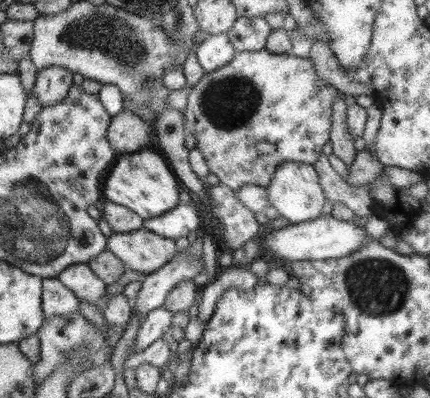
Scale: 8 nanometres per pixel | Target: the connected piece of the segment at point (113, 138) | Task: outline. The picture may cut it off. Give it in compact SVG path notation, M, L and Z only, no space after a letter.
M124 110L112 116L108 128L108 141L114 150L122 154L138 152L152 144L155 131L152 122L144 122L138 114Z

